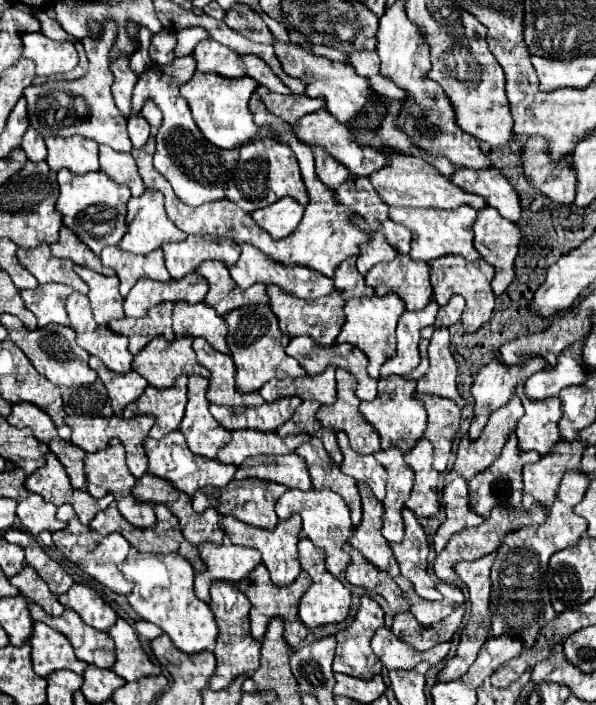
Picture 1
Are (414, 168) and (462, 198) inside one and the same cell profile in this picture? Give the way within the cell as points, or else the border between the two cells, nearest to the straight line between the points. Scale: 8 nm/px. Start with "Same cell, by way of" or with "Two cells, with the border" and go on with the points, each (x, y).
Same cell, by way of (443, 194)

